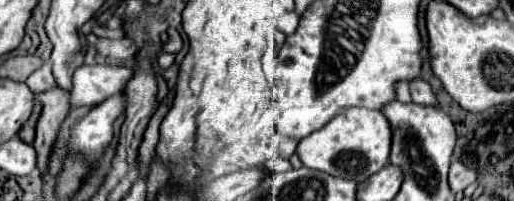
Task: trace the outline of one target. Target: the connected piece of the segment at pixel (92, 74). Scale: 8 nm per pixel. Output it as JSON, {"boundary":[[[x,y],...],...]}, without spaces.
{"boundary":[[[83,65],[73,75],[71,105],[99,105],[103,99],[123,91],[131,79],[131,67],[121,65]]]}

